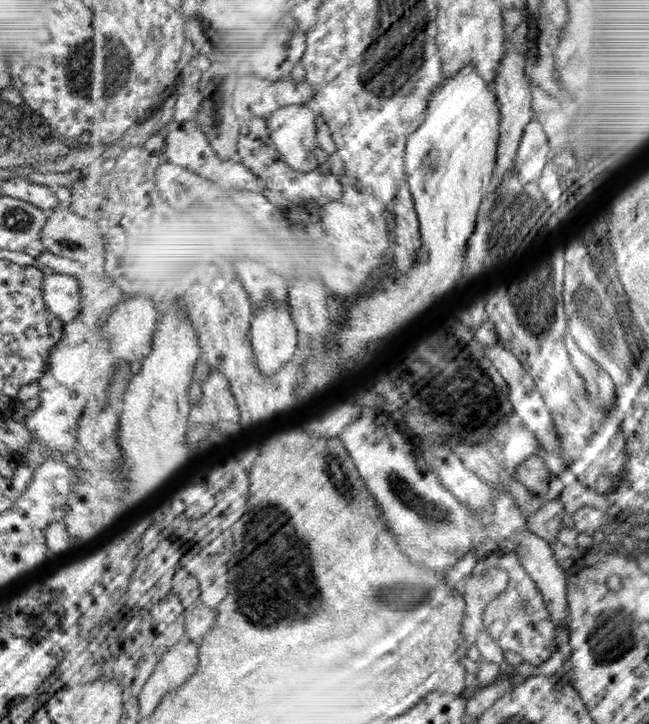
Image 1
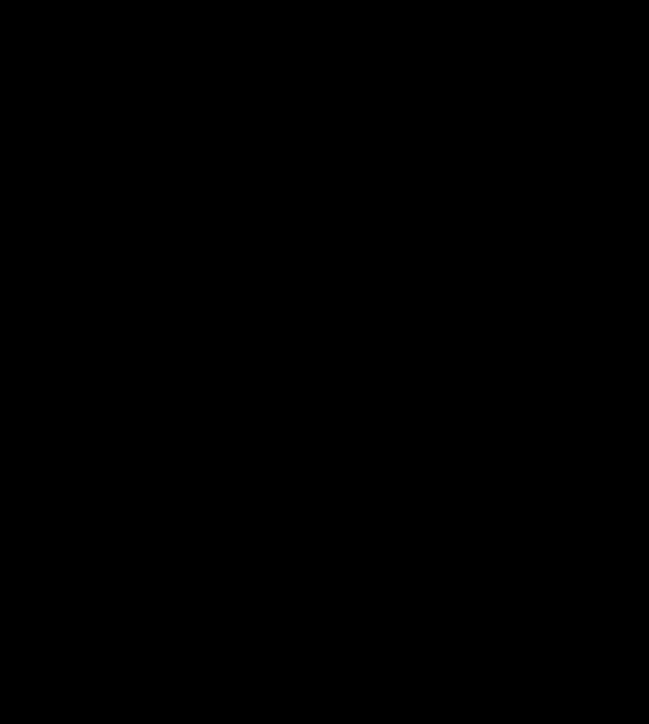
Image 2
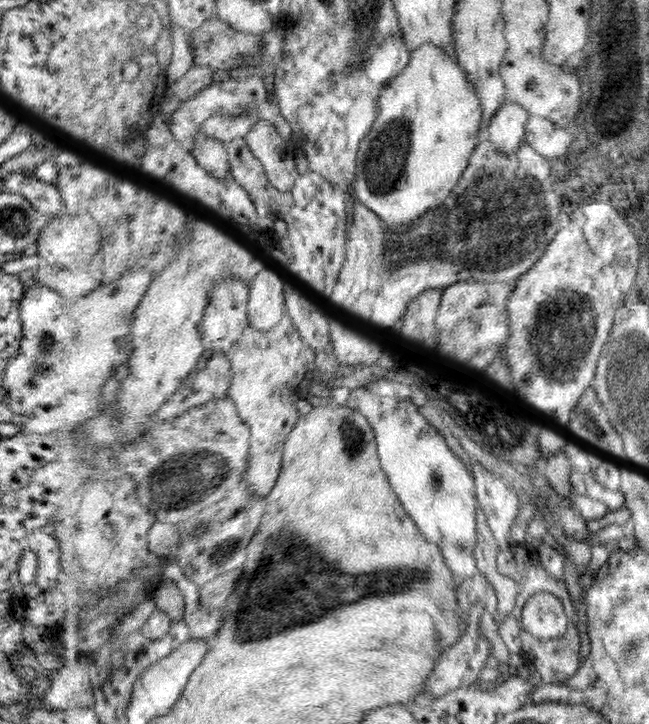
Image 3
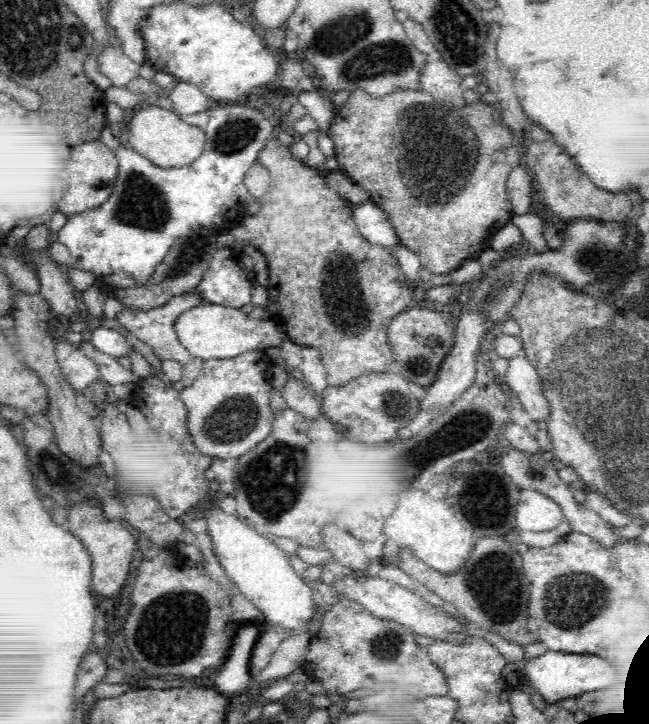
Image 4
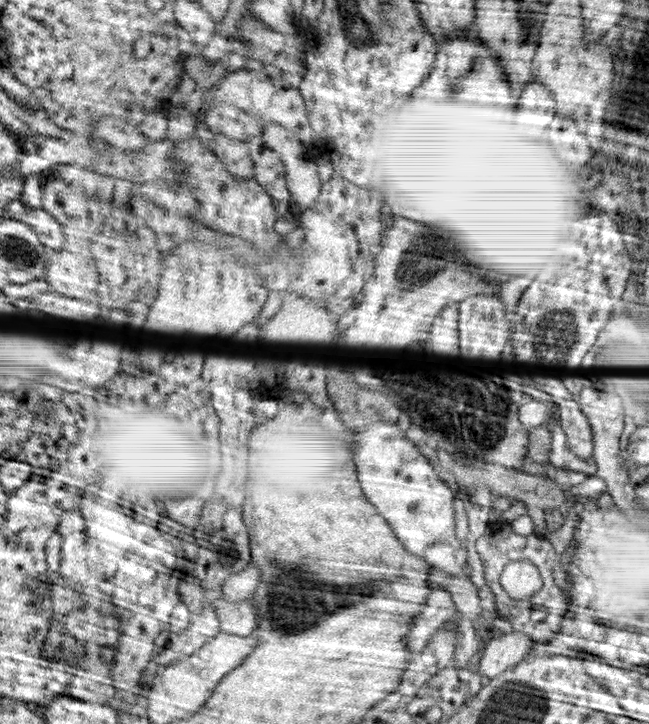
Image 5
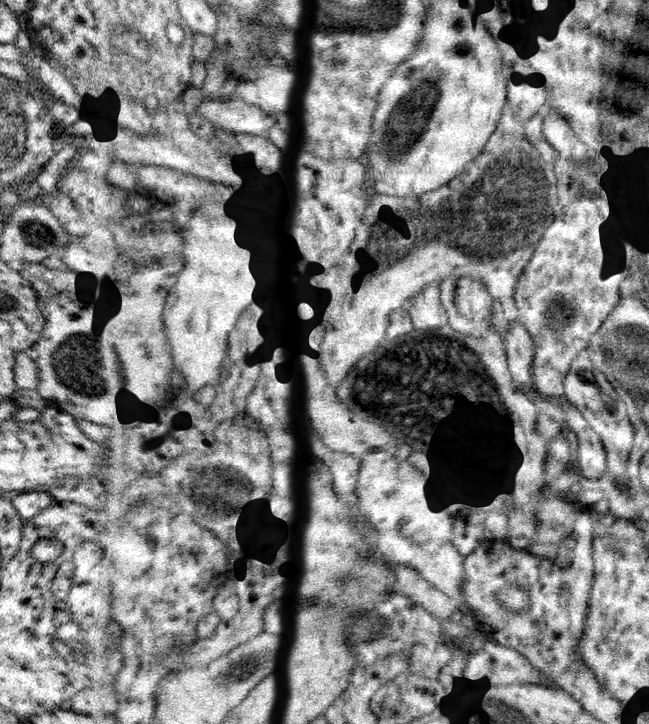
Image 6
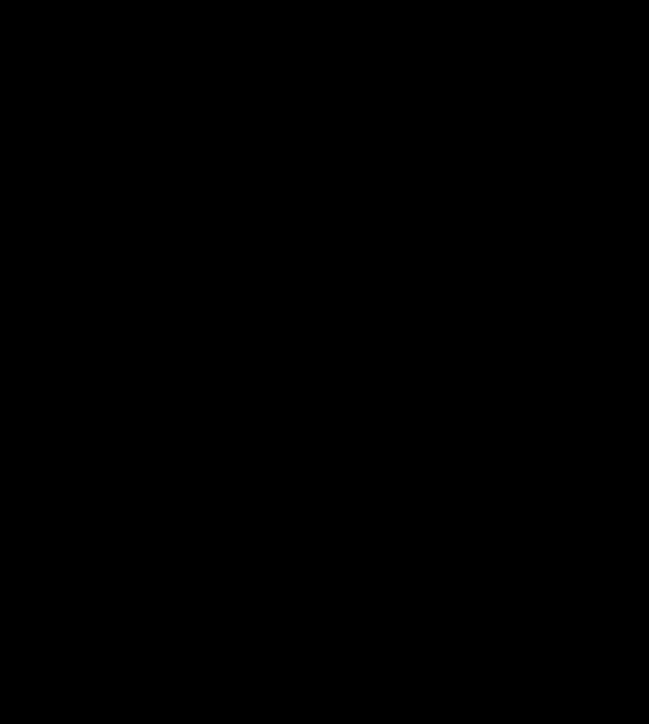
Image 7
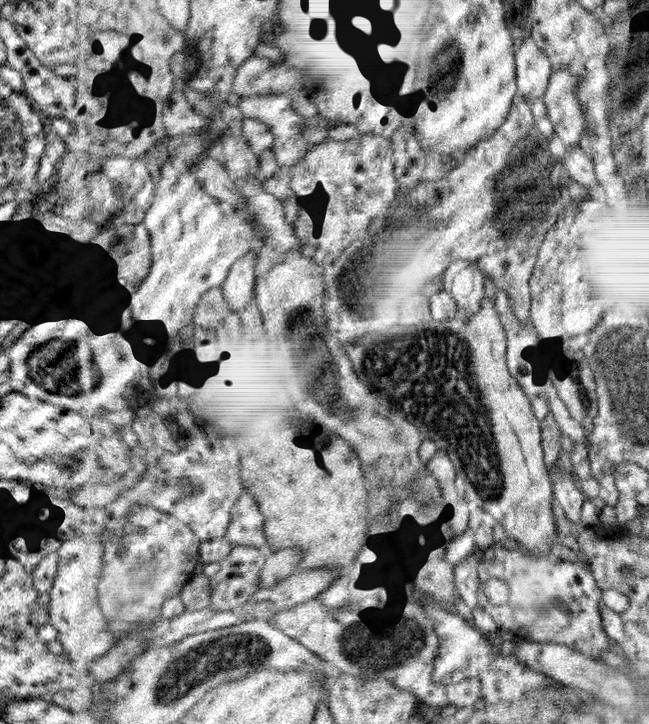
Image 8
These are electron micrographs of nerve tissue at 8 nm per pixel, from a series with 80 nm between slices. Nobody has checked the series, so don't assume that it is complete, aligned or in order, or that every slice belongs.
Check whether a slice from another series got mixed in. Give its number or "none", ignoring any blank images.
4

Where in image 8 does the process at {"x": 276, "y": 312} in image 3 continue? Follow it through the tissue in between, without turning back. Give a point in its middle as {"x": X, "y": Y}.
{"x": 240, "y": 287}

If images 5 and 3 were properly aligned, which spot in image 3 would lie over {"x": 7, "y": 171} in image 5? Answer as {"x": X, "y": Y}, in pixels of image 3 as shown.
{"x": 19, "y": 146}

